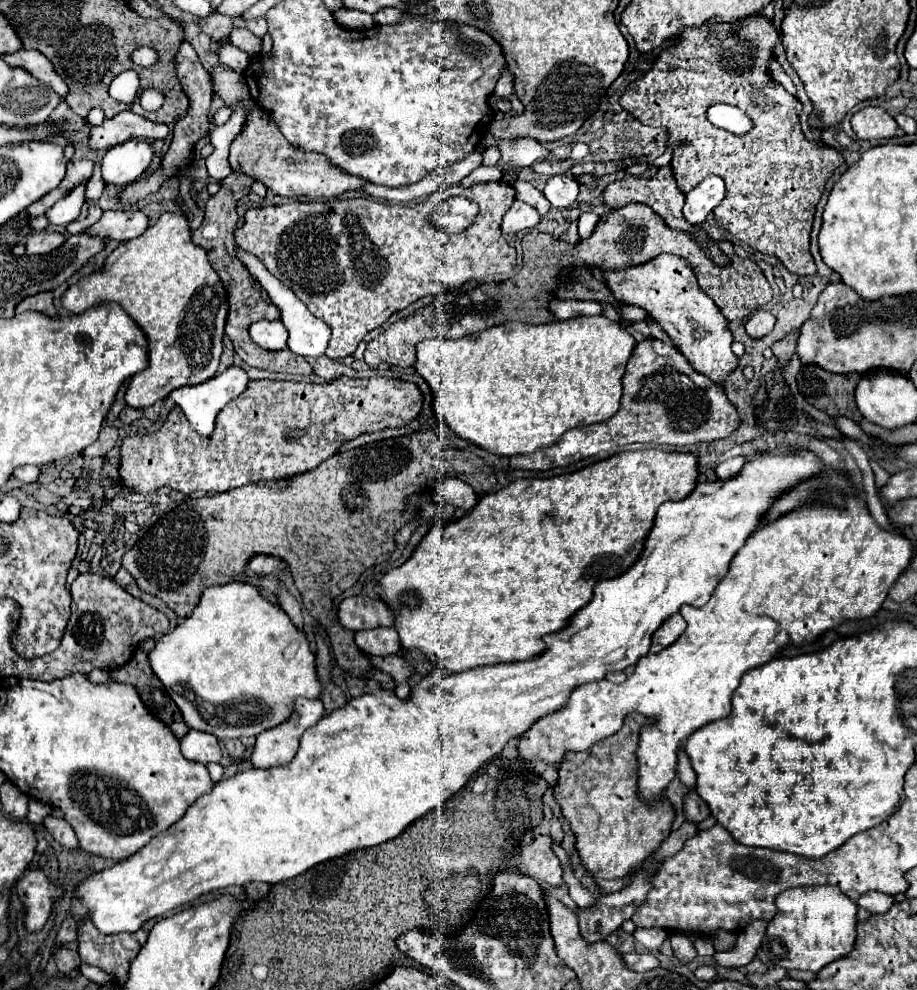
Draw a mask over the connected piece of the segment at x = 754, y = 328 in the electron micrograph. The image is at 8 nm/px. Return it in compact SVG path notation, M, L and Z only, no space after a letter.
M757 310L745 324L745 330L749 336L753 338L759 338L759 336L765 336L773 330L773 324L775 324L775 316L771 312L765 312L765 310Z

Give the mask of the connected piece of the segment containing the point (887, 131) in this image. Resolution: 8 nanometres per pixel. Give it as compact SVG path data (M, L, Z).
M865 106L855 112L851 126L861 140L889 140L901 134L897 122L879 106Z

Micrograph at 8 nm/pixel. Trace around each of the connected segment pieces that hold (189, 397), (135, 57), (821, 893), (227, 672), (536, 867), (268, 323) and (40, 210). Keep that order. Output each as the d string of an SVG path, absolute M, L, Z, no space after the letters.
M232 365L222 374L217 374L215 378L197 384L197 386L181 386L177 390L173 390L169 394L169 398L175 402L175 406L179 406L185 414L185 418L189 420L189 424L201 434L201 436L211 436L213 428L215 428L215 418L217 414L231 402L235 400L239 394L243 394L247 390L247 384L250 379L247 373L240 367Z
M139 46L131 54L131 62L135 66L153 66L153 64L159 62L159 56L157 56L155 48L151 48L151 46Z
M807 886L807 888L789 888L787 892L779 894L775 900L777 914L767 922L765 938L761 942L761 950L769 958L771 964L781 966L785 970L797 968L797 970L809 970L819 972L829 962L847 956L855 946L855 926L857 926L857 904L849 900L849 896L843 896L839 888L835 886Z
M247 582L209 586L191 616L157 640L149 652L149 666L181 710L183 722L191 730L207 732L221 740L257 736L291 716L293 698L319 698L321 694L315 658L305 634L295 630L289 616L279 606L267 602L259 590Z
M537 836L527 848L521 848L519 854L509 856L507 862L515 862L521 872L539 882L561 884L561 864L551 850L549 836Z
M259 320L249 326L253 342L265 350L283 350L287 348L287 328L281 320Z
M71 160L67 164L67 174L61 180L59 188L53 188L47 196L43 196L43 200L37 200L35 204L31 204L31 208L27 208L27 212L31 216L39 216L45 214L57 200L69 196L71 190L75 190L79 184L87 182L93 176L93 162L91 160Z

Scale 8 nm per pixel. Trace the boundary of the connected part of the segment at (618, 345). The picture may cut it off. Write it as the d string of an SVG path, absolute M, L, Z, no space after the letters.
M605 316L557 320L543 326L507 322L459 340L433 338L417 344L413 368L433 390L433 408L459 438L497 456L535 452L555 444L563 432L609 420L619 410L621 376L635 338Z

